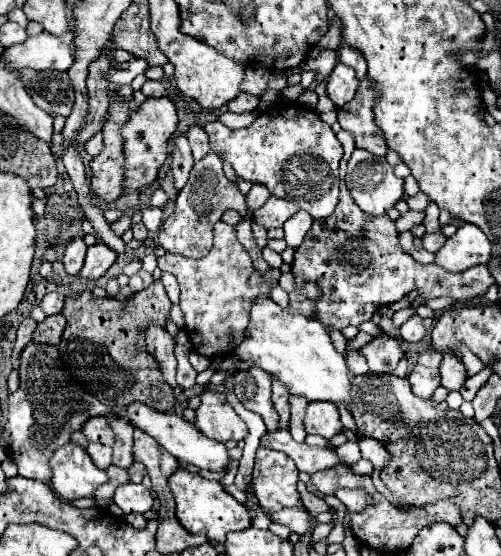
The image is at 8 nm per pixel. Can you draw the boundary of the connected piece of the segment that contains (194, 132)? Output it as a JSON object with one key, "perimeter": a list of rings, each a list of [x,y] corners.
{"perimeter":[[[190,128],[188,130],[188,140],[190,140],[190,146],[192,146],[192,156],[194,156],[194,162],[200,162],[208,152],[210,152],[210,144],[208,144],[208,136],[202,128]]]}

